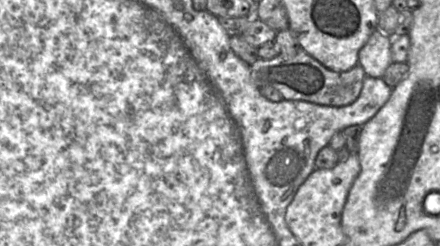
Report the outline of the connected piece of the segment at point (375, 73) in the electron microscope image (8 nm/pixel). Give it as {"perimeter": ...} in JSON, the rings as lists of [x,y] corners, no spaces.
{"perimeter":[[[377,28],[358,52],[358,65],[367,76],[382,78],[391,59],[391,36]]]}

